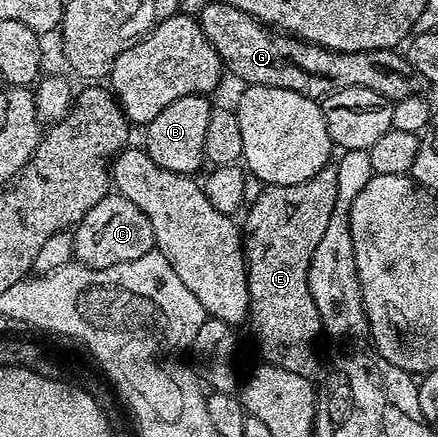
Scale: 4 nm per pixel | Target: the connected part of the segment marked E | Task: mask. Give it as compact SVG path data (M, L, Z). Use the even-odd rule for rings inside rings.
M327 166L320 169L315 176L292 186L271 184L263 187L262 193L245 209L246 228L244 224L244 251L246 253L246 281L250 295L250 314L248 328L254 331L254 340L258 343L261 359L277 368L292 370L301 376L313 377L318 368L318 356L314 353L313 344L318 336L323 335L320 310L312 302L312 292L308 290L308 266L312 254L316 254L328 218L336 206L337 167Z

